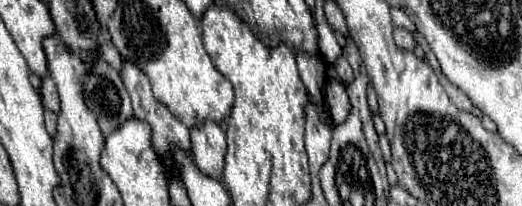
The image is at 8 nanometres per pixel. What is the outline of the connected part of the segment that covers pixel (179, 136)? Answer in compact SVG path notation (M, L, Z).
M124 61L122 79L124 79L124 85L126 85L128 95L132 97L134 117L138 117L138 119L142 119L142 121L148 121L148 123L152 125L154 147L156 147L158 155L162 157L162 161L170 167L170 165L172 165L172 151L170 151L172 147L180 147L180 149L184 149L184 151L190 151L190 131L188 131L188 127L186 127L178 117L174 117L174 115L168 111L168 107L166 107L164 103L160 103L160 101L156 101L156 99L154 99L148 77L146 77L140 69L136 69L136 65L132 65L132 63Z

